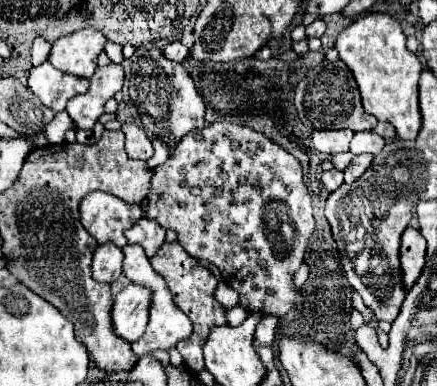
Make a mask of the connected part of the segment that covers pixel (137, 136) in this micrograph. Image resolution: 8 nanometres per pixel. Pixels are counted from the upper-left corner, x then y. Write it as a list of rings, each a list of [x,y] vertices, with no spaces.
[[[123,126],[121,128],[125,134],[125,150],[131,158],[139,160],[149,160],[153,156],[153,146],[149,136],[143,132],[143,128],[137,126]]]

